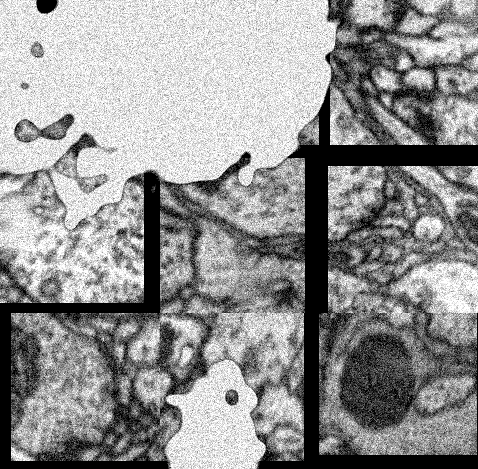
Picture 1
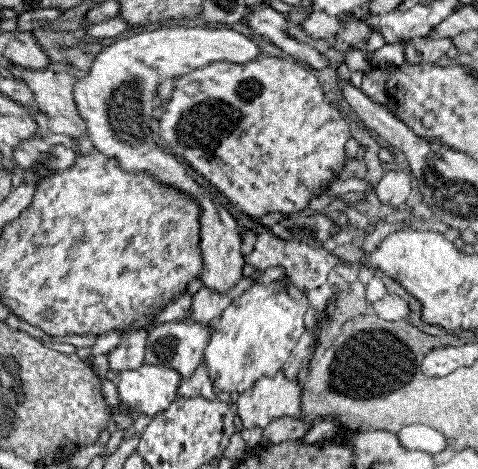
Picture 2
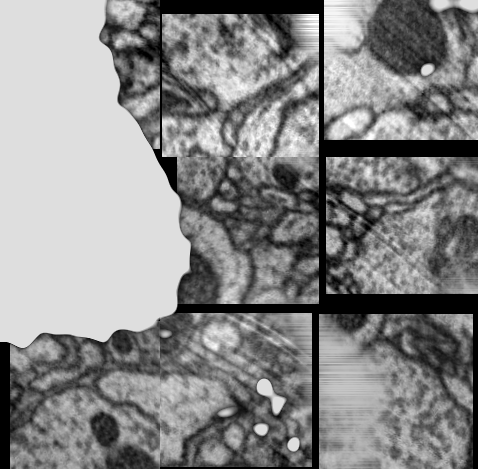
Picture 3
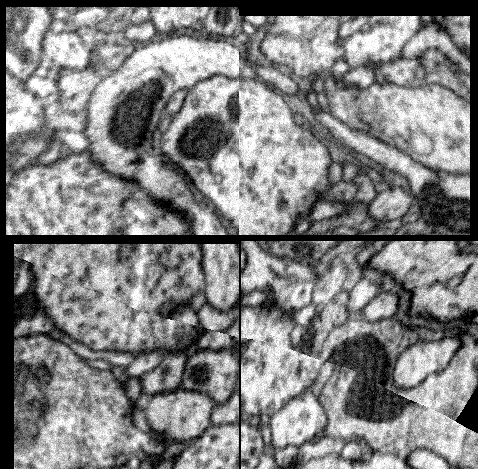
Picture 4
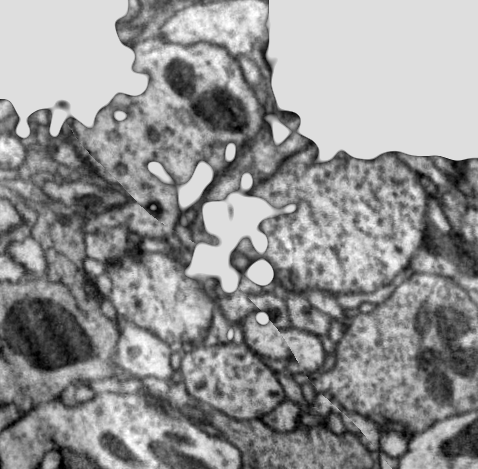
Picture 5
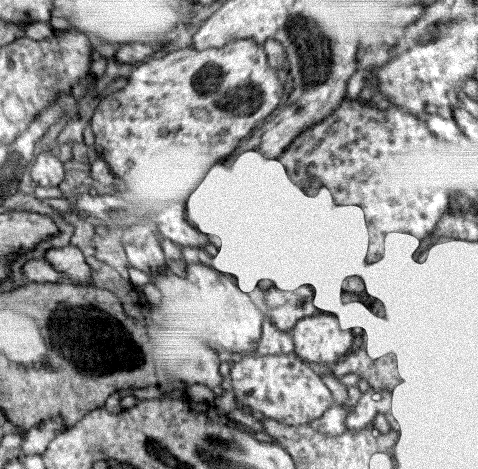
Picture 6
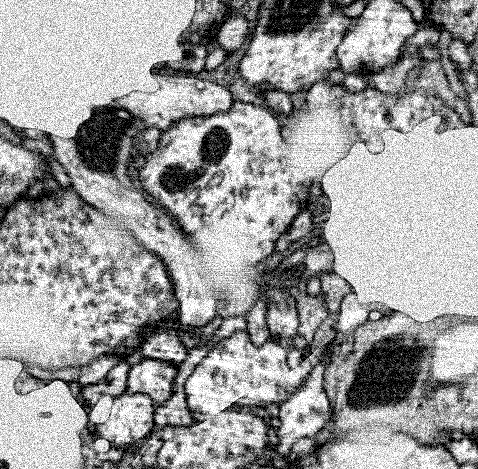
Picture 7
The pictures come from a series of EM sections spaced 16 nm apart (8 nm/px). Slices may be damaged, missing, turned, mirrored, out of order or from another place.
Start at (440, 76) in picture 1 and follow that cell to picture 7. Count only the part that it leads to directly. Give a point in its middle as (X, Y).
(389, 80)

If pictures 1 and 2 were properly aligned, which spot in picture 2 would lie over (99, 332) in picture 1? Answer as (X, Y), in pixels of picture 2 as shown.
(78, 348)

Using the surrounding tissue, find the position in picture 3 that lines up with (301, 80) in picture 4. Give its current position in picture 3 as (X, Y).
(24, 377)

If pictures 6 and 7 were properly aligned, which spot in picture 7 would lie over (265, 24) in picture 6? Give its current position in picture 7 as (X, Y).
(154, 112)

